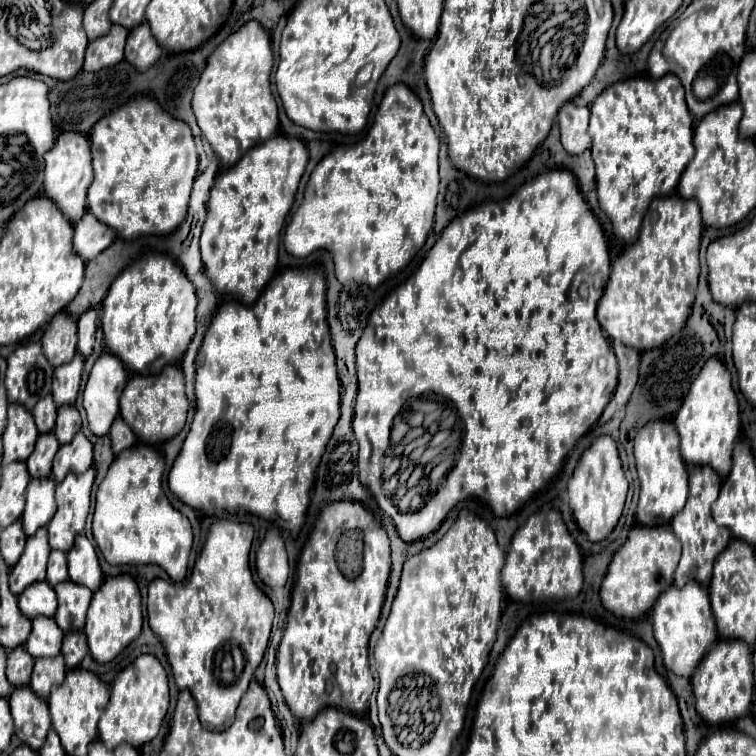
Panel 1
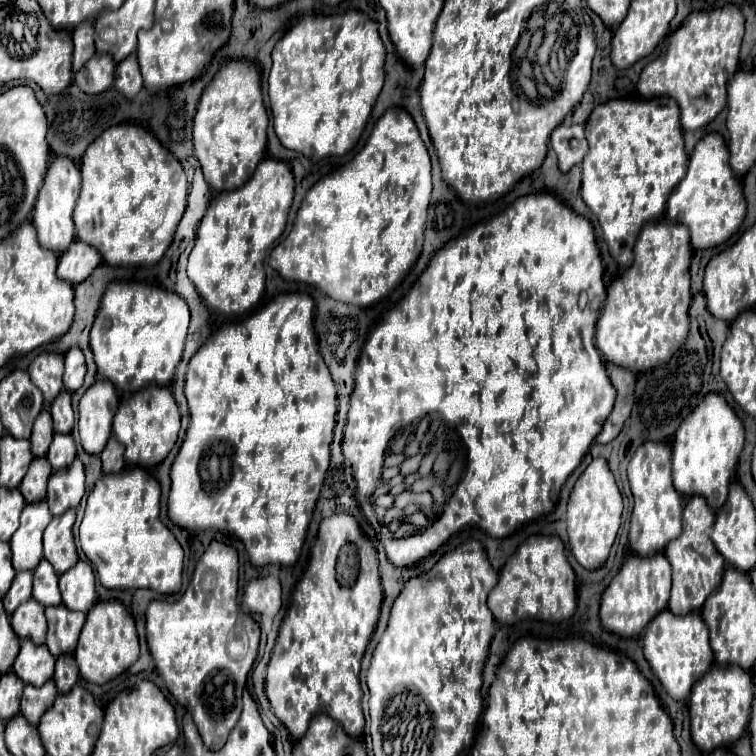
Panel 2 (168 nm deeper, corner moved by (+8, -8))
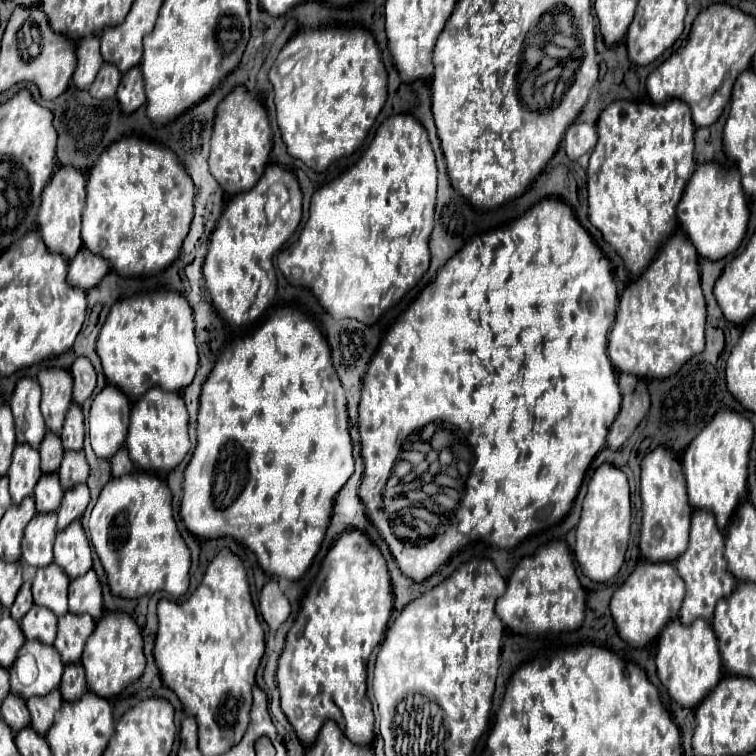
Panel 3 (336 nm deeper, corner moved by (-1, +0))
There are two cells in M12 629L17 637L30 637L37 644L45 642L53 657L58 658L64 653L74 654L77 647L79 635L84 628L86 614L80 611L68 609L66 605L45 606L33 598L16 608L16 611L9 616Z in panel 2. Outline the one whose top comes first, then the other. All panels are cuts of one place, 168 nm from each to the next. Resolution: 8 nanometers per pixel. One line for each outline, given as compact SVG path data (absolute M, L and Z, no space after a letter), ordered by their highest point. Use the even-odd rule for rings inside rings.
M33 598L16 608L9 616L12 629L17 637L30 637L37 644L45 642L48 622L45 616L45 605Z
M66 605L45 606L48 622L45 645L58 658L64 653L74 654L79 635L84 628L86 614L68 609Z

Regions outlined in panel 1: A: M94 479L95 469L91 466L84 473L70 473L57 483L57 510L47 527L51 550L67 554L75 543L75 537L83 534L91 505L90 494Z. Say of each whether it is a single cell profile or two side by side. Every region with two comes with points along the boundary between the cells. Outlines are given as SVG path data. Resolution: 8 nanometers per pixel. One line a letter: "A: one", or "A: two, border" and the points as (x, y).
A: one

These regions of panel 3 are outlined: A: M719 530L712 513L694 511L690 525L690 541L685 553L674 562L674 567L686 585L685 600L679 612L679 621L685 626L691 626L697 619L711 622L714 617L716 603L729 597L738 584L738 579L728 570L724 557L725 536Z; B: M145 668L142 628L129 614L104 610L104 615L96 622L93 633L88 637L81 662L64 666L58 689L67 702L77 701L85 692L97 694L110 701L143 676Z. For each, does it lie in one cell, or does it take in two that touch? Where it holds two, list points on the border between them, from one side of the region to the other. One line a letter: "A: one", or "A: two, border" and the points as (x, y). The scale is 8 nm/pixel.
A: one
B: two, border (81, 663), (85, 677), (88, 691)

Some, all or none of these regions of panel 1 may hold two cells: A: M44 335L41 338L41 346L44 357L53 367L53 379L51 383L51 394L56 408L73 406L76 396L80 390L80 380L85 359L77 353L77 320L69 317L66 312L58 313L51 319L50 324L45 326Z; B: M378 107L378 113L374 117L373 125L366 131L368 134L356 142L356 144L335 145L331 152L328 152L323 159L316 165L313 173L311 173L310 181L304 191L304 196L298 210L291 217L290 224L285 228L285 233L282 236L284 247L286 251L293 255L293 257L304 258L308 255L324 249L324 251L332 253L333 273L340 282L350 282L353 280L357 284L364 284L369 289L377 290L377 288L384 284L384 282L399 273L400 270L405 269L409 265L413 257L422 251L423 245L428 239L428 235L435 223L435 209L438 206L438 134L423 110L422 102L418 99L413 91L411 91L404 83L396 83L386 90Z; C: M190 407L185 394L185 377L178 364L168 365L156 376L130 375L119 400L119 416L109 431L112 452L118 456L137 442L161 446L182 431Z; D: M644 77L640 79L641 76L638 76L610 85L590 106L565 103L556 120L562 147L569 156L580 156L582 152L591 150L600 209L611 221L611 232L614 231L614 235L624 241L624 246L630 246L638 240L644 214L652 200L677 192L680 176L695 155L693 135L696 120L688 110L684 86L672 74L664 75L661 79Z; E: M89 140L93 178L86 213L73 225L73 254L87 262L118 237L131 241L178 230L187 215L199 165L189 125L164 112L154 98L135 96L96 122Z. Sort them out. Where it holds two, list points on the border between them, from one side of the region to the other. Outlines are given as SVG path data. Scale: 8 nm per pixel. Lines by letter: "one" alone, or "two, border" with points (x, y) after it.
A: two, border (76, 351), (69, 361), (53, 368)
B: one
C: two, border (119, 416), (130, 426), (137, 441)
D: two, border (589, 106), (588, 131), (591, 137), (590, 148)
E: two, border (88, 209), (97, 220), (110, 227), (118, 236)

